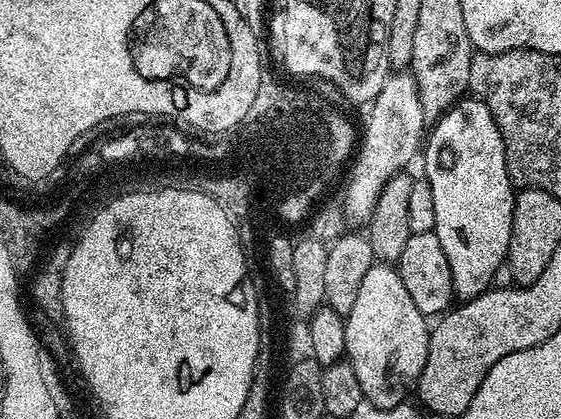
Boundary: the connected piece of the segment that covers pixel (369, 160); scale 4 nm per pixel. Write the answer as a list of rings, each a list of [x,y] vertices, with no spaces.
[[[406,70],[395,71],[388,77],[367,112],[370,113],[366,116],[366,125],[360,128],[360,143],[352,160],[354,169],[351,170],[350,181],[346,184],[344,216],[347,221],[369,221],[380,198],[380,190],[407,167],[406,163],[417,152],[419,155],[424,144],[424,133],[428,128],[424,110],[420,106],[418,87],[413,75]]]

